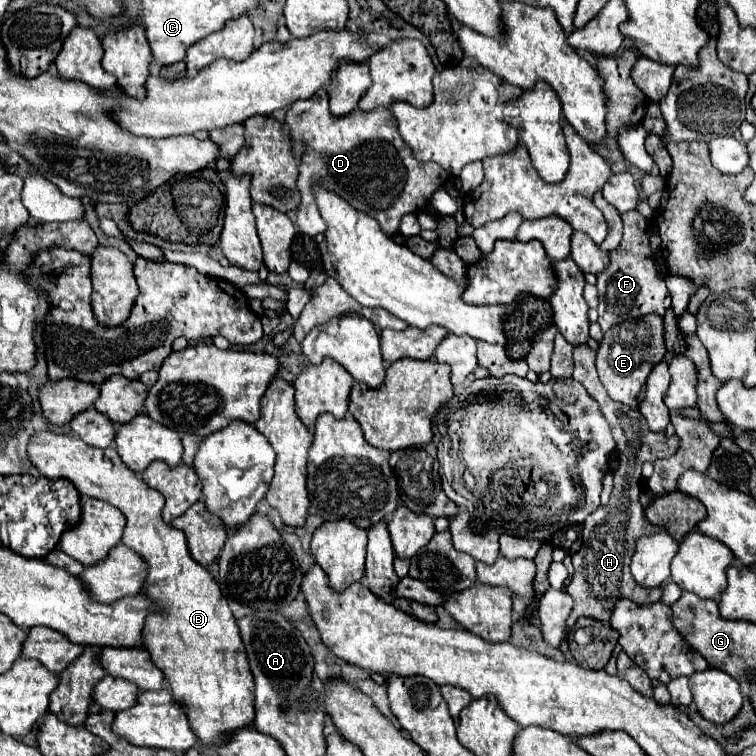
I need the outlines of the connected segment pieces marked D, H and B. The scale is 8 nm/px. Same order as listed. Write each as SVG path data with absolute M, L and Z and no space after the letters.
M322 88L322 92L316 92L310 100L298 100L292 104L286 116L286 126L294 140L304 146L300 176L296 180L302 194L296 224L300 232L308 236L316 236L326 230L310 190L316 180L342 196L354 208L370 214L380 228L392 236L398 232L400 218L410 212L424 212L430 206L430 196L450 178L442 166L424 164L412 156L412 150L402 140L394 114L388 108L376 108L374 112L358 110L342 120L334 120L328 110L328 94Z
M586 344L576 346L572 378L578 380L588 390L588 394L600 404L602 414L606 416L606 420L612 428L616 448L620 452L620 468L614 474L614 492L612 492L608 508L600 506L594 514L590 514L586 518L584 530L582 530L582 548L572 556L574 574L566 586L566 592L574 600L574 610L570 614L568 628L572 628L580 616L590 616L590 618L608 622L610 608L614 608L614 600L618 596L630 596L630 600L634 600L638 604L658 602L662 598L662 588L644 588L634 582L634 578L630 574L630 558L634 554L634 544L638 538L662 530L660 526L646 520L644 506L640 504L642 464L654 462L656 458L666 458L666 456L674 454L678 448L678 436L666 438L662 432L658 432L658 434L650 432L650 428L646 428L646 420L642 420L642 414L638 410L626 408L624 404L610 400L610 396L606 394L606 390L596 374L594 360L596 360L596 352L590 346L586 346Z
M36 432L30 440L30 458L38 474L58 480L70 480L82 496L104 500L116 506L128 520L126 532L122 536L122 544L132 548L134 552L142 554L148 560L148 578L144 584L142 594L150 596L156 604L160 604L160 612L152 612L144 626L144 646L152 654L154 664L164 672L168 686L184 704L192 732L202 740L202 744L222 744L230 734L236 730L252 724L254 720L254 676L248 666L246 650L240 638L240 630L236 620L228 608L226 598L222 596L218 584L210 576L210 572L200 566L188 552L186 538L182 530L176 530L162 520L164 500L152 488L146 488L144 480L138 480L136 474L120 460L114 448L94 448L76 436L54 434L54 432Z

